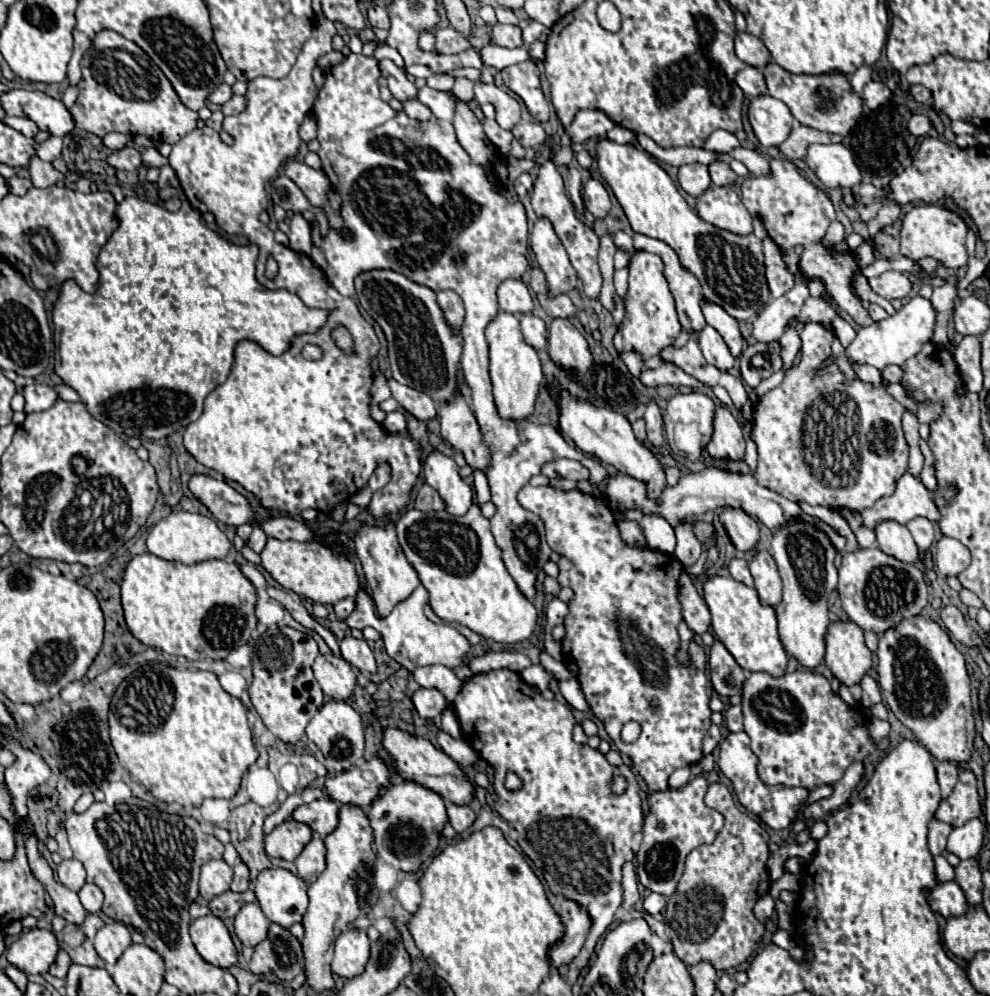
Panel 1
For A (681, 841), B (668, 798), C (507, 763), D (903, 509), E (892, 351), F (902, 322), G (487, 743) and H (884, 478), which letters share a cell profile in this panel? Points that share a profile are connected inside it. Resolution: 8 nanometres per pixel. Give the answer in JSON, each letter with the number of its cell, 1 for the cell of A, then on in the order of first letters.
{"A":1,"B":1,"C":2,"D":3,"E":4,"F":4,"G":2,"H":5}

